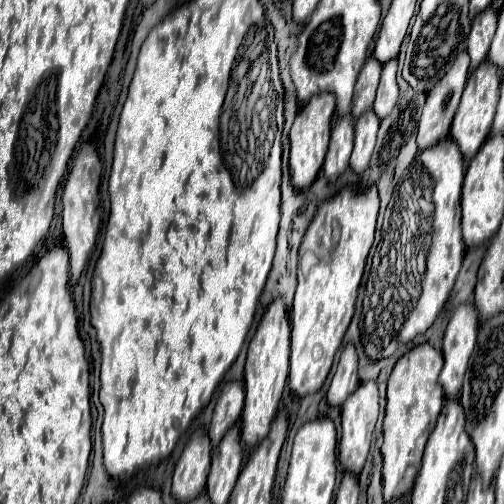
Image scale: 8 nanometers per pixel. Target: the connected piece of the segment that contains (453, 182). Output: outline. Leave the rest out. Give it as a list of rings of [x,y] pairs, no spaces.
[[[444,139],[444,141],[436,143],[434,147],[428,147],[426,151],[422,151],[418,155],[418,161],[428,169],[428,173],[432,175],[432,179],[436,183],[434,197],[432,197],[436,211],[434,211],[432,243],[428,249],[428,267],[426,267],[426,275],[422,281],[422,295],[398,333],[398,343],[402,341],[400,345],[412,341],[416,335],[424,333],[436,321],[438,313],[442,311],[442,307],[454,287],[456,275],[460,271],[460,265],[462,265],[462,259],[466,253],[466,245],[464,245],[462,233],[460,233],[460,191],[462,191],[462,181],[464,181],[464,161],[462,161],[460,149],[456,147],[456,143],[452,139]]]

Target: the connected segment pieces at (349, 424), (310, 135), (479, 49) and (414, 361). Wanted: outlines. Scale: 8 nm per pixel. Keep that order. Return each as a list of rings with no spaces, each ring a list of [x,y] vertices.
[[[366,381],[362,383],[344,403],[342,407],[342,439],[338,445],[338,459],[344,471],[350,471],[352,475],[360,475],[368,451],[370,451],[370,443],[372,443],[372,433],[374,433],[374,425],[378,419],[378,385],[374,381]]]
[[[314,95],[304,109],[298,113],[292,129],[290,129],[290,171],[292,171],[292,185],[296,189],[308,189],[322,169],[328,141],[330,141],[330,129],[332,129],[332,113],[334,113],[334,95]]]
[[[488,7],[488,11],[482,11],[480,15],[474,17],[472,21],[472,31],[468,35],[468,53],[470,53],[470,71],[474,71],[488,55],[492,37],[496,33],[496,23],[498,23],[498,15],[492,7]]]
[[[422,343],[408,351],[404,357],[398,359],[390,379],[388,379],[388,405],[384,417],[384,443],[382,443],[382,457],[384,457],[384,499],[400,499],[404,497],[420,471],[424,445],[436,425],[444,403],[444,391],[438,383],[440,369],[444,365],[444,357],[438,349],[430,343]]]

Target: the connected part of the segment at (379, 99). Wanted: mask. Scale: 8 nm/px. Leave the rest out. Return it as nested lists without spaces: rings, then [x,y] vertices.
[[[392,59],[384,65],[382,69],[382,77],[380,77],[380,87],[376,93],[376,101],[374,101],[374,111],[380,119],[388,117],[390,111],[394,109],[396,101],[398,101],[398,83],[396,83],[396,69],[398,69],[398,61]]]

